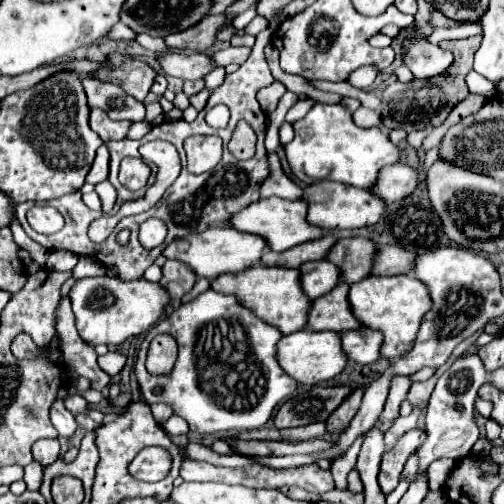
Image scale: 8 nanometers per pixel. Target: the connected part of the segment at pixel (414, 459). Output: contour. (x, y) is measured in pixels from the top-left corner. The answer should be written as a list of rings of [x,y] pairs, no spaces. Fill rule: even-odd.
[[[414,452],[404,465],[404,469],[400,475],[400,479],[408,479],[410,483],[414,482],[418,473],[418,455]]]

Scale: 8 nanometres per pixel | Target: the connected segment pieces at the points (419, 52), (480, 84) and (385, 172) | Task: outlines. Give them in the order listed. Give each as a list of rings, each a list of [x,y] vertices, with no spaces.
[[[408,37],[404,41],[404,63],[410,67],[416,79],[446,77],[452,61],[454,55],[450,51],[444,51],[422,37],[418,39]]]
[[[470,71],[470,73],[466,75],[466,83],[468,83],[468,89],[470,89],[470,93],[484,95],[486,99],[490,99],[490,97],[494,97],[494,95],[496,95],[496,91],[494,91],[492,83],[490,83],[488,79],[480,77],[480,73],[476,73],[476,71]]]
[[[396,163],[396,165],[388,165],[380,171],[380,181],[376,181],[376,185],[370,191],[380,193],[380,197],[384,197],[388,203],[392,203],[392,201],[400,201],[400,199],[412,195],[416,191],[418,183],[420,183],[420,177],[418,177],[416,167]]]

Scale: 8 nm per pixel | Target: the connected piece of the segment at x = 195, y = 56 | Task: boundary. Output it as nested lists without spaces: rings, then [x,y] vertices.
[[[164,53],[156,57],[162,71],[180,79],[204,79],[206,73],[214,69],[206,53]]]

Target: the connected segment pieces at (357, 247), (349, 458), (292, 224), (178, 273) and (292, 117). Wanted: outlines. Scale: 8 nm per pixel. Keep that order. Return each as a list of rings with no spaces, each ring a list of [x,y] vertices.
[[[366,237],[340,239],[336,249],[328,255],[328,261],[336,261],[344,269],[346,283],[358,283],[372,275],[372,265],[376,257],[376,243]]]
[[[360,435],[352,445],[350,445],[350,449],[344,453],[344,457],[340,457],[340,459],[336,459],[334,463],[332,463],[332,473],[334,473],[334,481],[336,481],[336,487],[338,489],[346,489],[346,477],[348,477],[348,473],[354,469],[354,465],[356,465],[356,457],[358,457],[358,451],[360,451],[360,447],[362,447],[362,441],[364,441],[364,435]]]
[[[268,197],[268,199],[260,199],[252,205],[248,205],[248,209],[242,209],[240,213],[236,213],[236,217],[232,217],[232,225],[238,231],[246,231],[246,233],[256,233],[262,235],[272,251],[286,251],[292,249],[296,245],[320,239],[326,235],[326,231],[318,225],[308,223],[306,219],[306,211],[308,211],[308,203],[304,199],[298,201],[286,201],[286,199],[278,199],[278,197]]]
[[[168,259],[166,265],[162,267],[164,271],[164,277],[160,281],[160,285],[164,285],[170,293],[172,299],[182,299],[196,283],[196,273],[184,265],[182,261],[174,261],[174,259]]]
[[[306,97],[306,99],[300,99],[290,111],[288,111],[288,115],[286,115],[286,121],[298,121],[298,119],[302,119],[306,113],[308,113],[308,109],[312,107],[316,103],[316,99],[310,99],[310,97]]]

